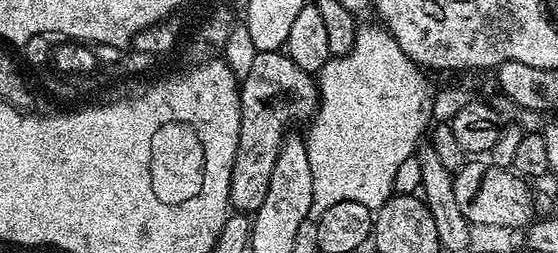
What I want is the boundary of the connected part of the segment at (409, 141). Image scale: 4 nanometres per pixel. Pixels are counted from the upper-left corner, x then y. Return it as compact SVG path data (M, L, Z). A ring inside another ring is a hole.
M361 24L357 28L354 47L351 51L341 57L332 57L322 66L318 74L320 106L316 108L316 115L311 118L310 124L307 126L307 128L309 127L308 133L306 132L308 154L310 155L310 175L314 175L313 214L318 215L322 211L326 211L326 207L334 207L334 203L342 203L343 201L362 203L367 209L375 211L381 209L388 202L388 198L393 196L394 190L392 184L394 183L394 174L398 171L398 166L407 157L411 157L417 152L418 144L422 139L420 136L423 133L425 136L426 130L433 124L432 94L434 92L434 85L431 85L424 76L426 76L425 70L408 58L406 51L402 51L402 47L398 47L398 43L391 37L387 29L364 24Z

